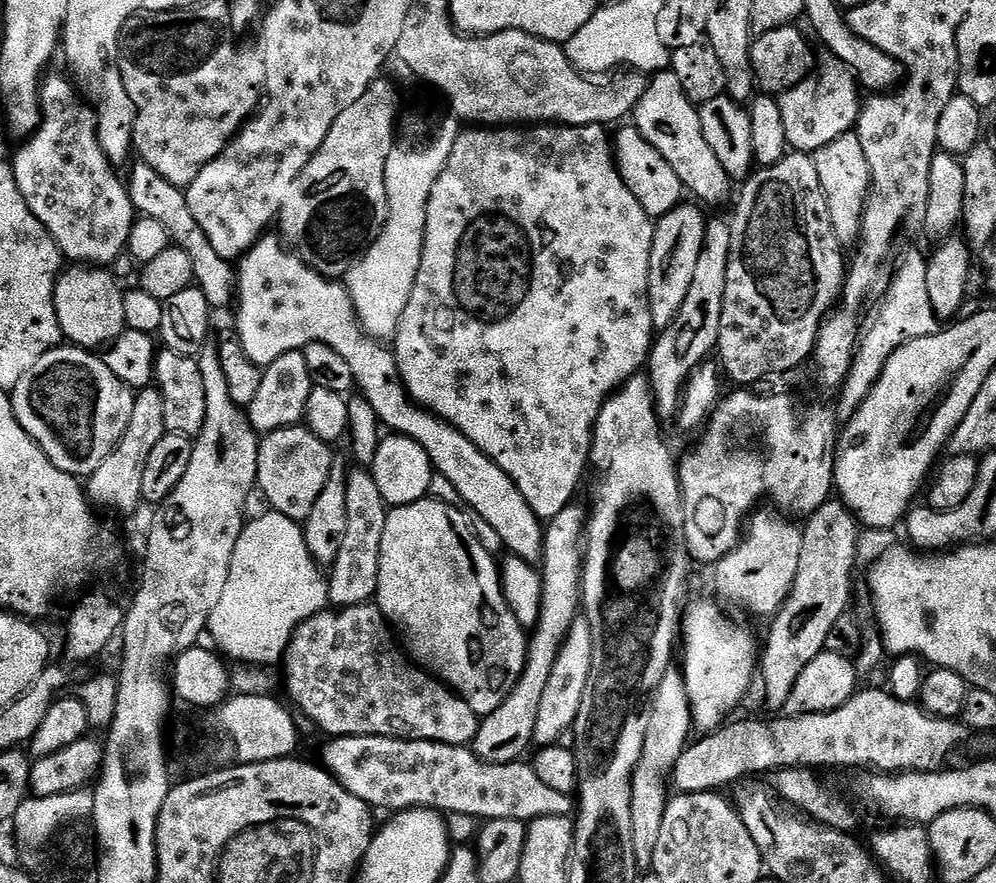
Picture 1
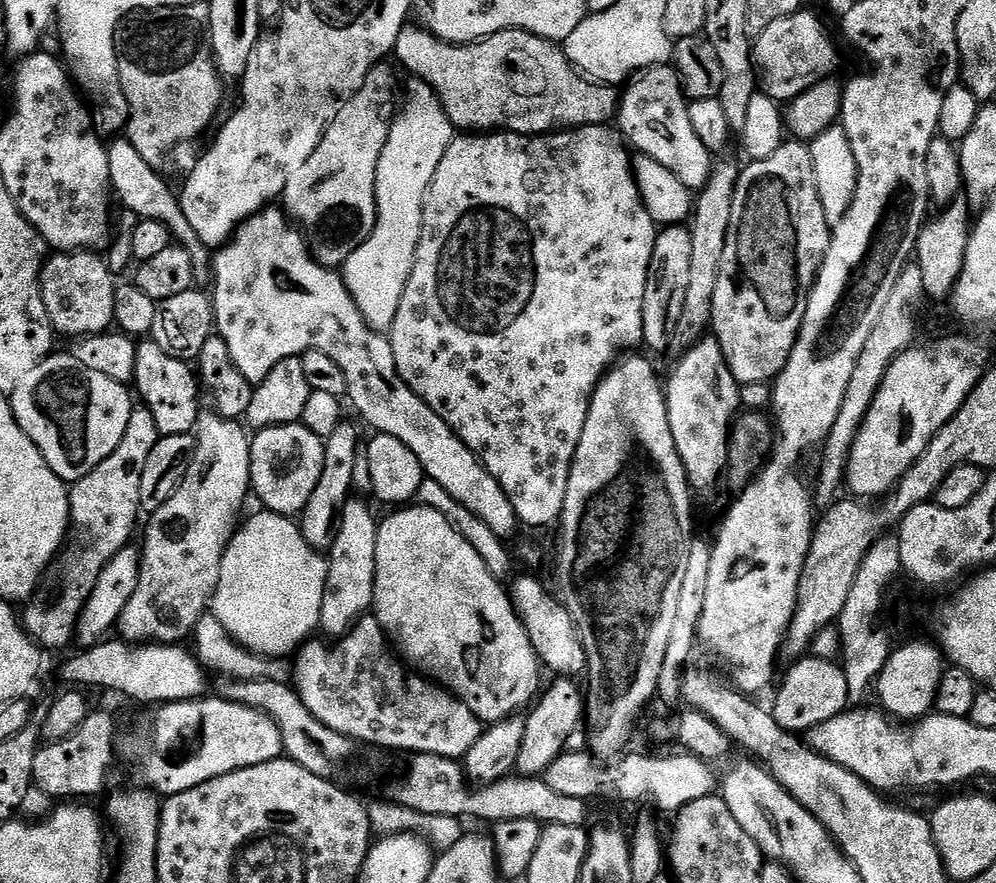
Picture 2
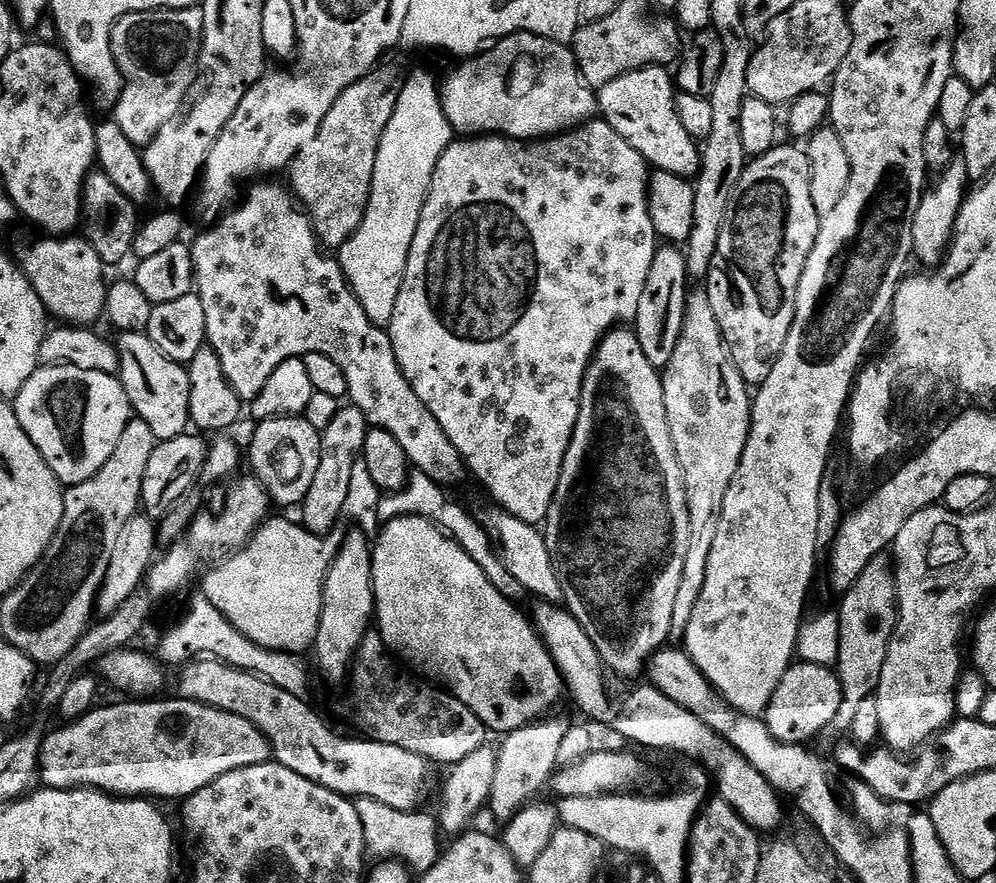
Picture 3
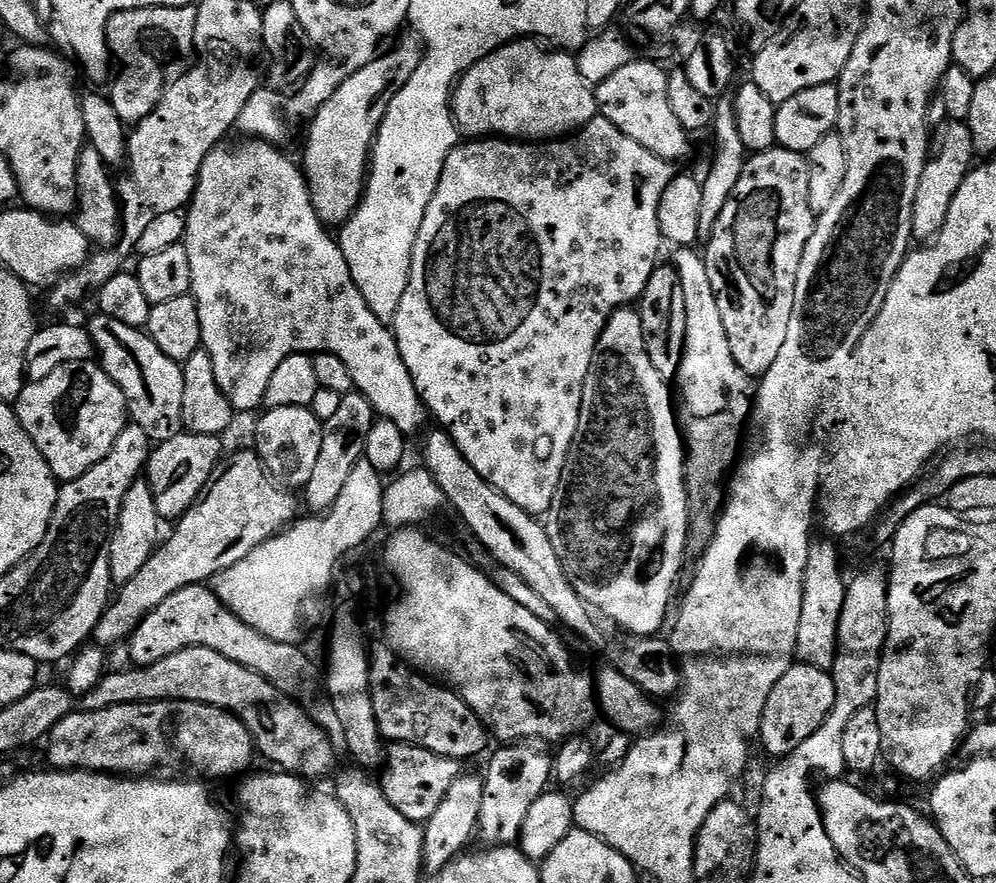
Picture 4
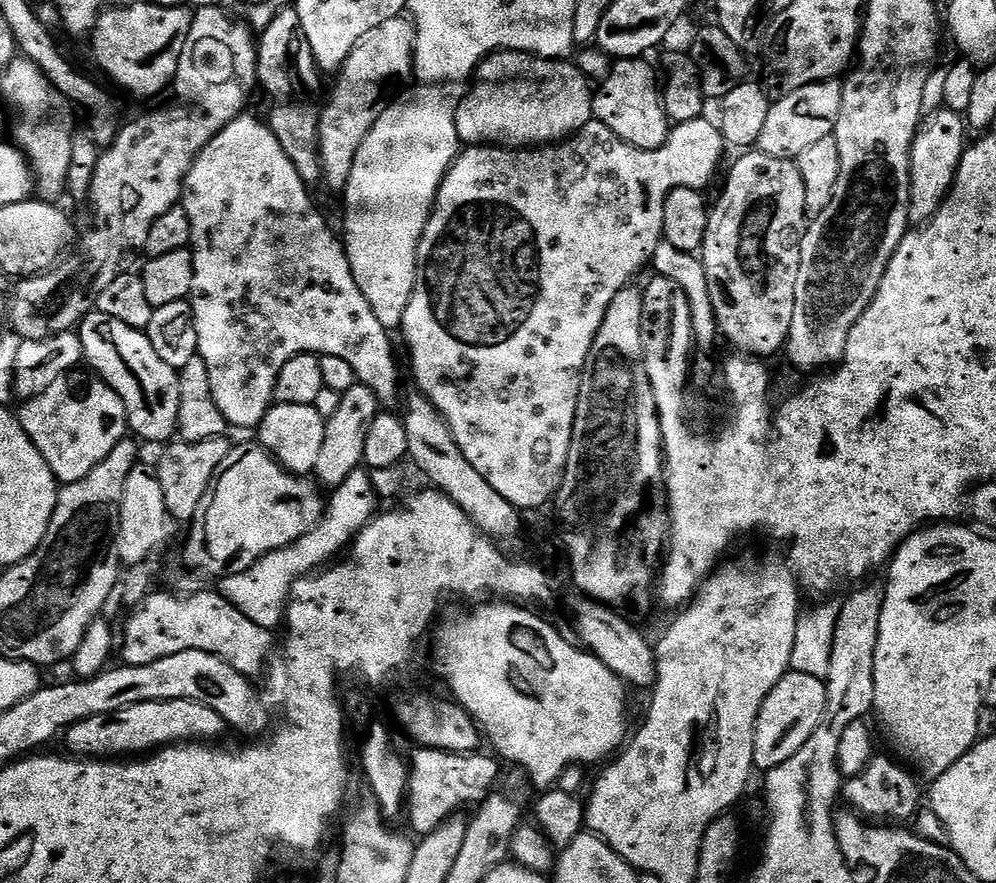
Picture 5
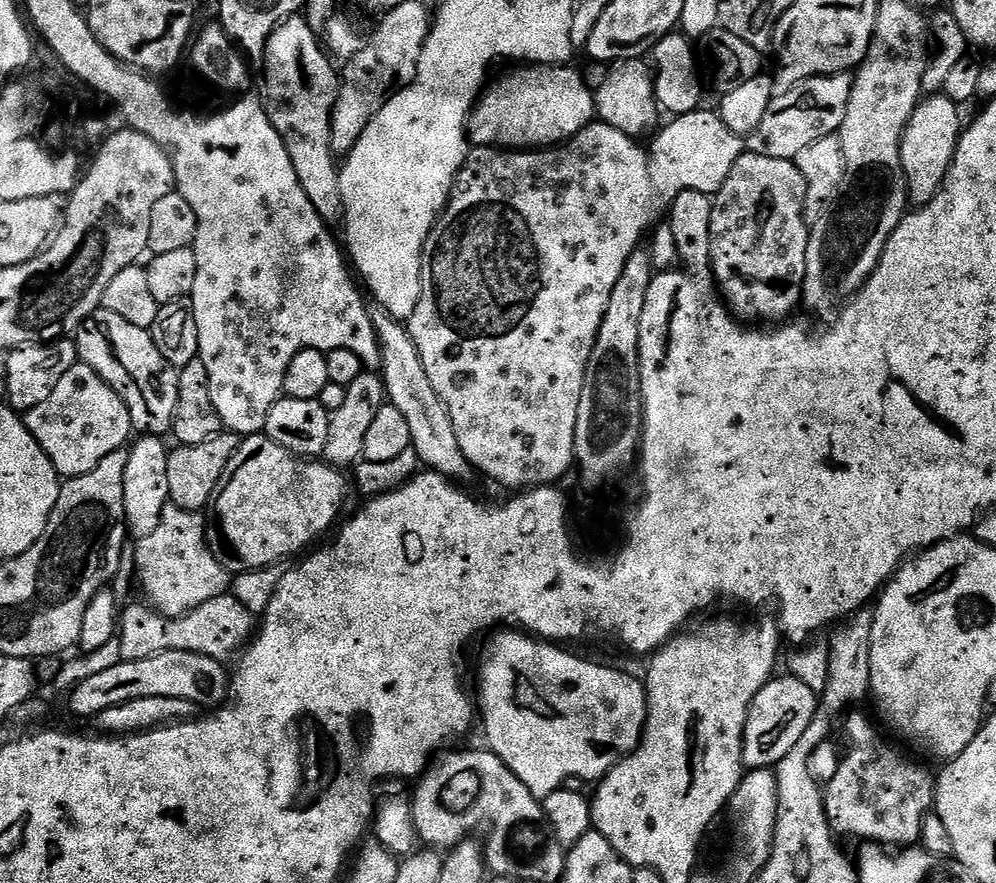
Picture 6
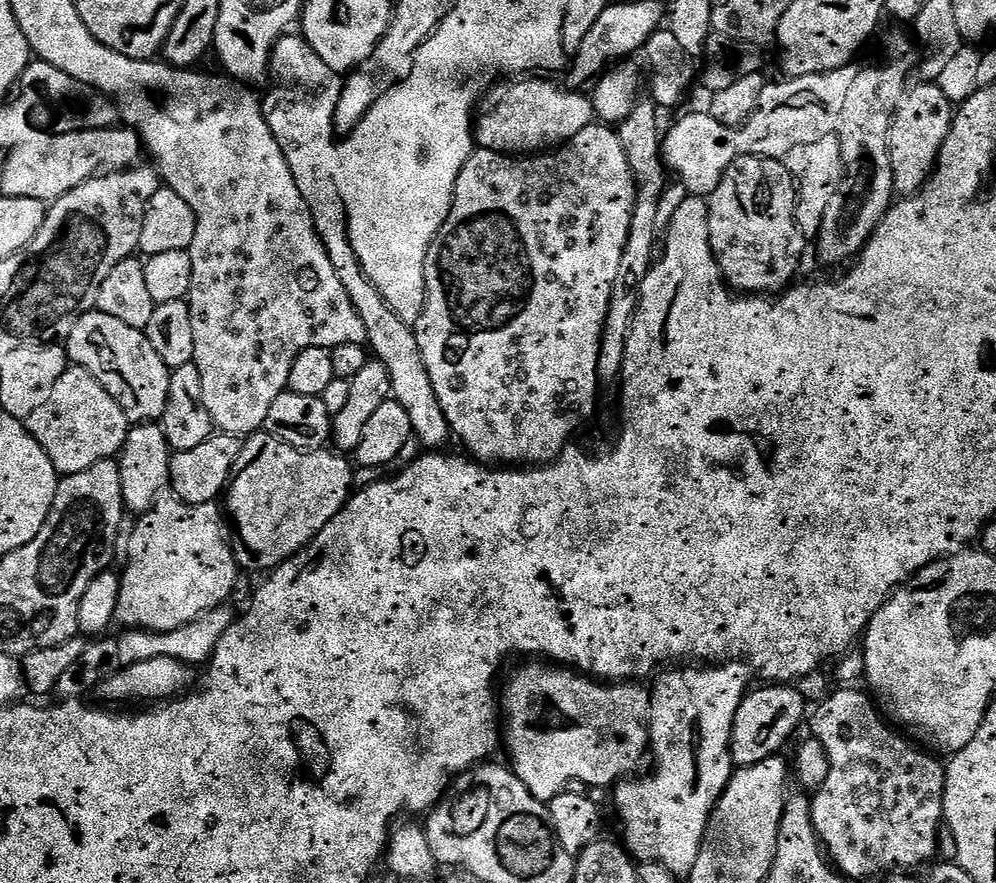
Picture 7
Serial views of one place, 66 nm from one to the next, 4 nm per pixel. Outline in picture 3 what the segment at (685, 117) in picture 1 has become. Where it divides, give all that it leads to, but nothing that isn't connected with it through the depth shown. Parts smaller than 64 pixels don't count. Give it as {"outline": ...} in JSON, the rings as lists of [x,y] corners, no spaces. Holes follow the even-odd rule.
{"outline":[[[667,67],[639,68],[622,74],[622,78],[614,78],[614,82],[599,89],[598,112],[653,169],[692,178],[700,171],[701,149],[697,141],[696,144],[692,141],[693,133],[689,128],[682,126],[680,112],[676,109],[677,95],[673,73]]]}

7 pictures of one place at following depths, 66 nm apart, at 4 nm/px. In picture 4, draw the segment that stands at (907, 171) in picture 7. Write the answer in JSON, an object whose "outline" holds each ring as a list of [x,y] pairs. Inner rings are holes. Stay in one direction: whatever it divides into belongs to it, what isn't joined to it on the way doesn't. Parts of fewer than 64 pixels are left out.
{"outline":[[[948,120],[935,129],[930,142],[930,155],[918,182],[918,194],[914,194],[912,235],[917,241],[931,241],[940,233],[946,222],[946,214],[950,214],[950,202],[954,194],[958,194],[958,186],[962,186],[973,164],[972,135],[965,121]]]}

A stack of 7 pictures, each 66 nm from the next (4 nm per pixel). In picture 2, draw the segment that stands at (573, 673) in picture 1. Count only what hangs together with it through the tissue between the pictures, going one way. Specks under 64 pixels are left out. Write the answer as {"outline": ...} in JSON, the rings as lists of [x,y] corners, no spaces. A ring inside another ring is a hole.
{"outline":[[[556,678],[553,681],[549,688],[547,685],[541,691],[538,703],[527,713],[524,721],[522,744],[515,766],[515,771],[521,776],[536,778],[544,773],[558,759],[561,752],[569,747],[568,739],[575,734],[579,724],[581,727],[585,719],[586,696],[581,687],[579,690],[576,686],[577,681],[572,678]]]}

